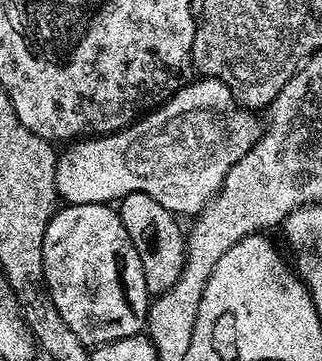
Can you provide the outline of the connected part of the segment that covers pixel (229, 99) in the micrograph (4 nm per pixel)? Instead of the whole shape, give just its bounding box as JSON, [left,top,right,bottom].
[55,76,263,216]

